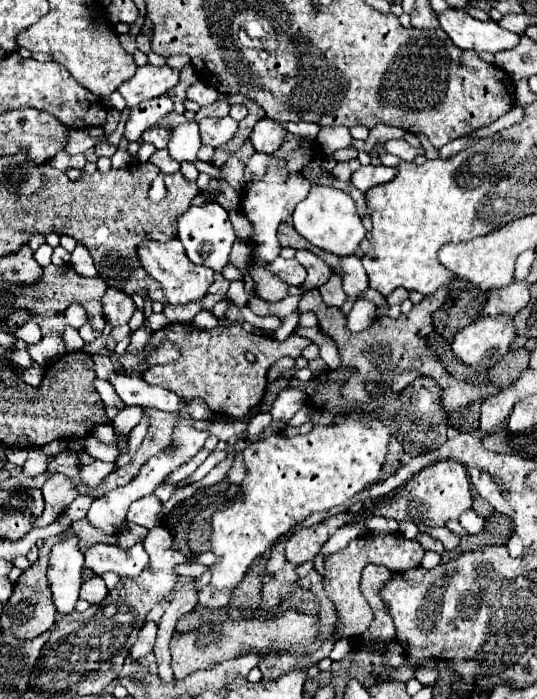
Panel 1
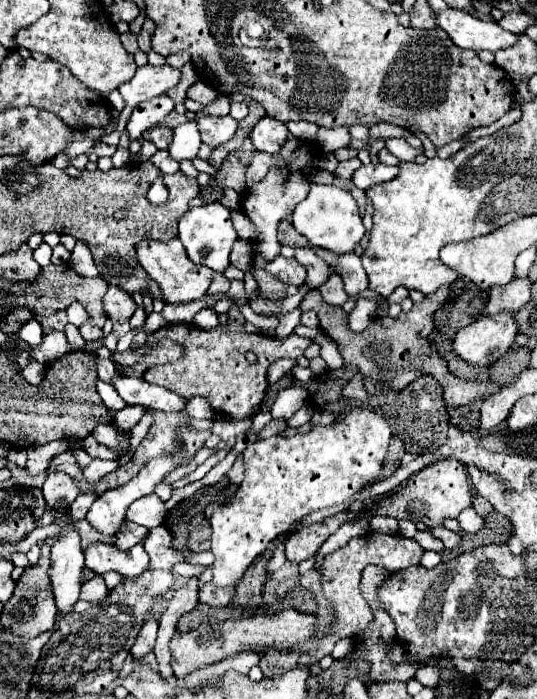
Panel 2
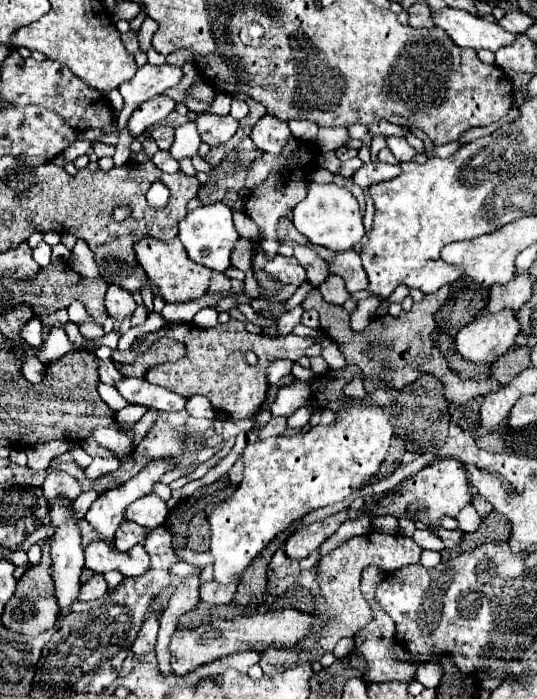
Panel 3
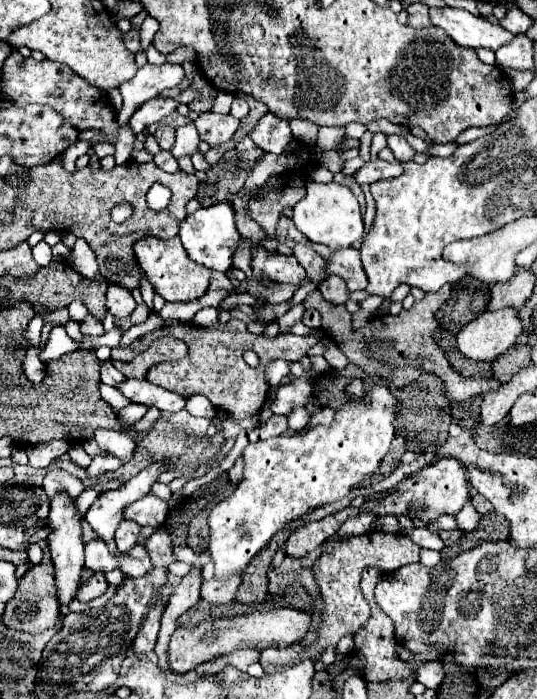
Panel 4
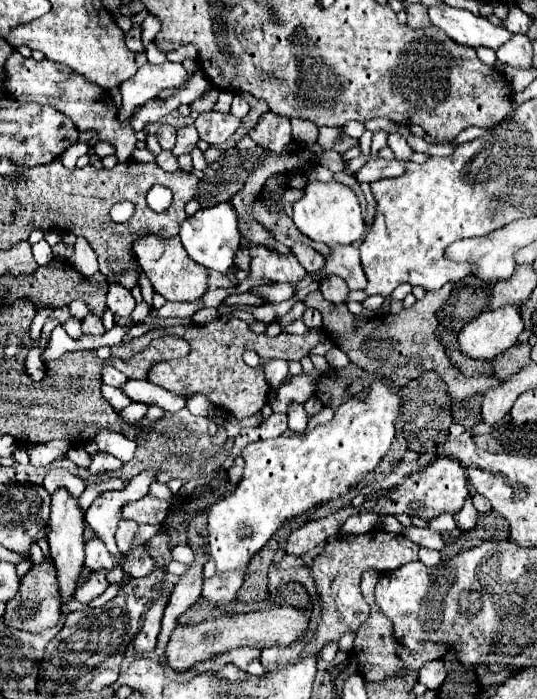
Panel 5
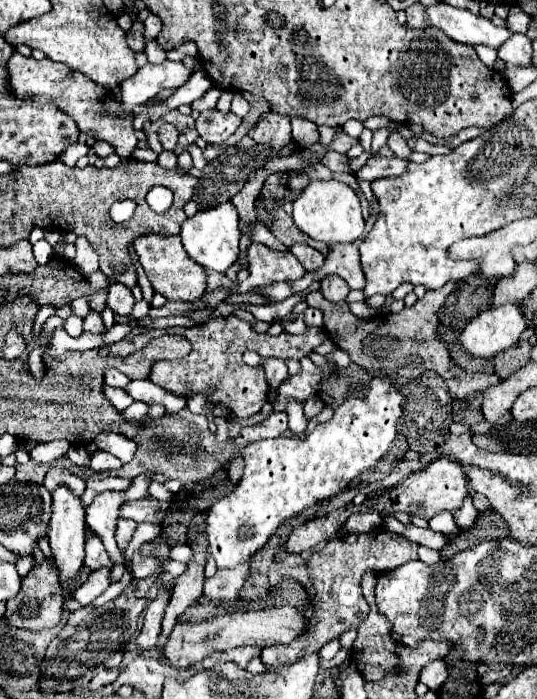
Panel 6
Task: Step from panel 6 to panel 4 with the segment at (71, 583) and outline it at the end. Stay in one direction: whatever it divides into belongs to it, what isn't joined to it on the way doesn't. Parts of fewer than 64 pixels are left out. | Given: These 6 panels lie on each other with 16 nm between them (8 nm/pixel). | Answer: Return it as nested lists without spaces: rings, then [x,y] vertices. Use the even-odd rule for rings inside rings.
[[[58,494],[50,504],[50,526],[54,528],[54,532],[48,536],[48,544],[52,554],[52,566],[54,566],[56,596],[62,610],[68,610],[70,602],[76,600],[76,594],[80,588],[80,572],[84,566],[84,544],[82,544],[80,522],[82,518],[74,508],[74,500],[70,500],[66,494]]]

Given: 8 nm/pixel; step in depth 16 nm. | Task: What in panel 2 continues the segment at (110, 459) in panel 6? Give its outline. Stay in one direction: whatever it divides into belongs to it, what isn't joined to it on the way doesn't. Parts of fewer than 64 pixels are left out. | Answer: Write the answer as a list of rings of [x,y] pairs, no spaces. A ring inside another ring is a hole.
[[[94,458],[90,466],[82,468],[82,476],[84,476],[84,480],[86,480],[90,486],[96,486],[96,484],[106,476],[106,474],[114,472],[116,466],[118,466],[116,460],[106,462],[106,460],[98,460],[98,458]]]

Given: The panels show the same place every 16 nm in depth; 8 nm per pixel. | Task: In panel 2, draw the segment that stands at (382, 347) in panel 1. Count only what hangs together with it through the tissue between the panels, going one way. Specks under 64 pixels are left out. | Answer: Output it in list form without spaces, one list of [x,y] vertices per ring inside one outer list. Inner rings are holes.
[[[440,286],[434,294],[424,296],[422,302],[414,304],[412,310],[408,314],[400,314],[400,318],[390,318],[390,316],[380,316],[376,320],[372,320],[372,324],[362,330],[362,332],[352,332],[348,328],[348,314],[342,308],[332,308],[326,306],[320,292],[318,290],[310,290],[302,302],[300,302],[300,310],[308,312],[314,310],[318,314],[320,320],[320,328],[338,344],[338,350],[344,358],[344,366],[356,366],[358,374],[352,376],[346,386],[342,388],[344,398],[348,400],[356,400],[356,402],[368,402],[368,392],[364,388],[364,380],[372,380],[378,384],[386,384],[390,390],[400,392],[404,386],[408,386],[410,382],[416,380],[416,374],[428,374],[432,378],[436,378],[440,382],[440,386],[444,388],[444,404],[446,410],[450,408],[458,408],[464,406],[472,400],[478,398],[486,398],[490,394],[496,394],[496,390],[500,390],[498,384],[494,382],[466,382],[466,380],[458,380],[456,376],[452,376],[446,368],[446,362],[430,348],[430,340],[428,334],[434,328],[434,320],[432,314],[444,304],[444,300],[448,298],[448,286]]]

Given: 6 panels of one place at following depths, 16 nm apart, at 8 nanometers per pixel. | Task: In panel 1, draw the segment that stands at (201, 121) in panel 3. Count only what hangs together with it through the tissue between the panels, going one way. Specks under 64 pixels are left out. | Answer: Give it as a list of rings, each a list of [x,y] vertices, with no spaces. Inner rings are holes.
[[[204,118],[200,120],[200,140],[208,146],[222,146],[236,134],[238,122],[226,118]]]

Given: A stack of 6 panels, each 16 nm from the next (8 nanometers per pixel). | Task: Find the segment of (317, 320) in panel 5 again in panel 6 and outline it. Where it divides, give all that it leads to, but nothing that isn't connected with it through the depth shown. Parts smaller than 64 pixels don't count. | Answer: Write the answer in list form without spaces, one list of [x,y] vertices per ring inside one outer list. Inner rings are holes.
[[[306,308],[304,311],[304,322],[308,327],[323,327],[323,314],[320,310],[314,308]]]

